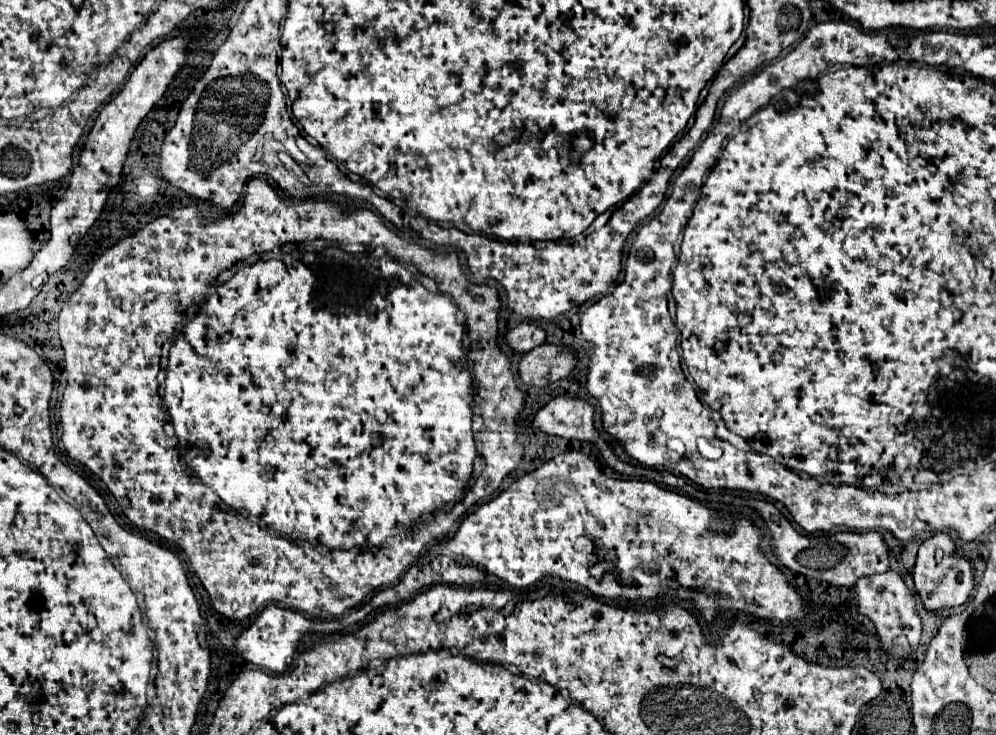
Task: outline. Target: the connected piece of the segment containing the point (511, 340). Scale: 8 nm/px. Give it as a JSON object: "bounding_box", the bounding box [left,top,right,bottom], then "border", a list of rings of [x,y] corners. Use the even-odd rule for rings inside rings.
{"bounding_box":[506,322,546,352],"border":[[[522,322],[506,334],[506,342],[516,352],[530,352],[532,348],[546,342],[546,332],[540,326],[532,324],[532,322]]]}

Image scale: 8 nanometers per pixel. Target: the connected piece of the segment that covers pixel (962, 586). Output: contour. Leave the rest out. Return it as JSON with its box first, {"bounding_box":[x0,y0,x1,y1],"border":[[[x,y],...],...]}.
{"bounding_box":[912,532,974,612],"border":[[[938,532],[932,538],[922,542],[912,576],[914,576],[918,596],[922,598],[924,606],[932,612],[946,608],[946,606],[964,604],[974,588],[974,564],[972,564],[972,560],[968,560],[964,556],[962,548],[956,544],[956,540],[944,532]]]}

